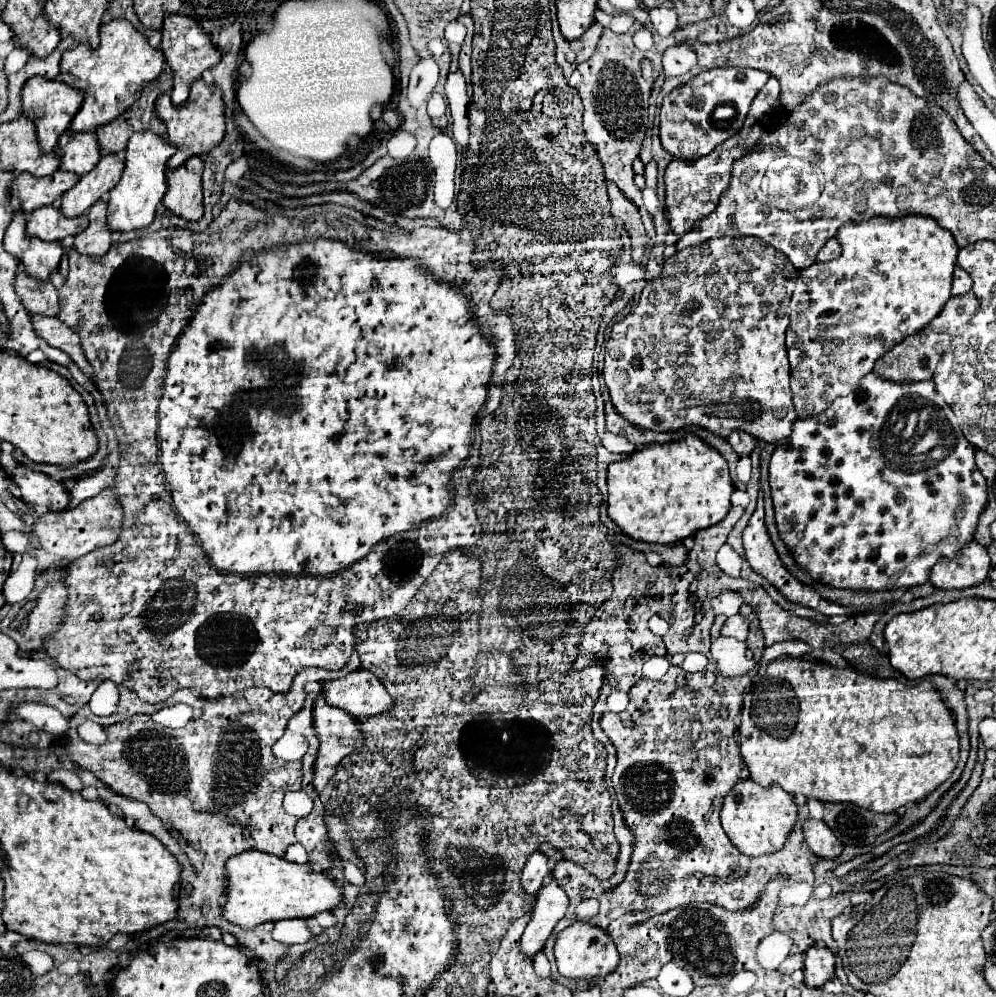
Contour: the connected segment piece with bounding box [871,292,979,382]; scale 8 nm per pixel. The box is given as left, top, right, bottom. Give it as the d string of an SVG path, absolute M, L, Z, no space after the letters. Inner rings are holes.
M973 292L963 294L963 296L953 296L951 300L947 300L945 308L917 334L903 338L901 342L897 342L883 358L879 358L873 366L873 374L881 376L885 380L891 382L917 382L917 380L933 380L933 372L937 362L941 360L941 356L951 348L953 338L957 336L957 330L961 326L965 326L971 316L979 310L977 304L977 296Z

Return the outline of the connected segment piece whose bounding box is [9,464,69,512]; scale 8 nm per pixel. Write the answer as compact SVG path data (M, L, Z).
M17 464L15 468L11 468L9 474L11 474L11 480L19 486L23 502L33 506L45 506L47 510L53 510L53 512L67 508L69 494L63 488L63 484L57 482L55 478L43 472L33 472L23 464Z

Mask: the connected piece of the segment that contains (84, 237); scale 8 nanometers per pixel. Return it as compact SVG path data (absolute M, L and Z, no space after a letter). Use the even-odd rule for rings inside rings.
M95 202L89 210L89 226L73 238L73 248L85 256L103 256L111 248L111 232L105 228L107 204Z

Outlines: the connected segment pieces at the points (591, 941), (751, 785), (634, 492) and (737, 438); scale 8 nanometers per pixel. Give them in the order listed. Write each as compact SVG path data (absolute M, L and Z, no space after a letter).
M575 922L573 926L565 928L557 940L555 940L555 960L559 974L565 978L573 980L583 980L583 978L605 978L611 970L617 968L619 964L619 952L611 938L597 926L585 924L585 922Z
M751 778L739 780L731 792L723 798L723 808L721 808L721 824L723 830L727 832L729 840L749 856L761 856L761 854L771 854L781 848L785 842L787 832L795 824L795 802L793 796L789 796L781 786L773 784L769 788L755 784Z
M693 432L675 442L649 444L629 458L609 464L607 486L609 518L623 534L659 544L677 544L697 530L721 522L731 508L733 492L727 460Z
M739 430L731 432L727 440L729 440L729 444L733 446L733 450L735 450L739 456L751 454L751 450L753 450L753 446L755 446L755 438L753 438L751 434L747 434L745 430L743 430L743 432L739 432Z

